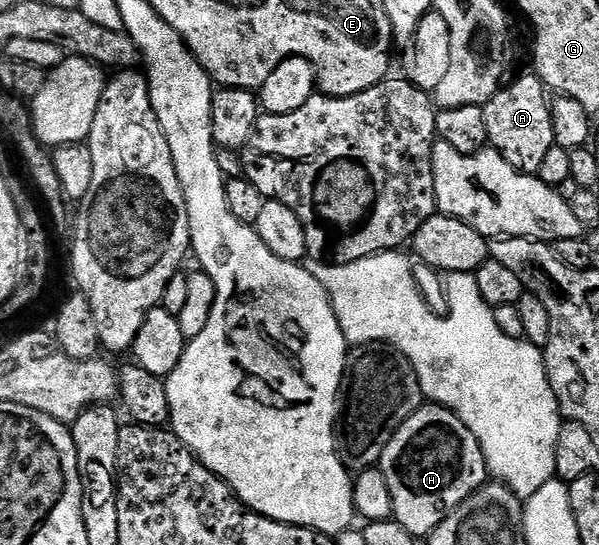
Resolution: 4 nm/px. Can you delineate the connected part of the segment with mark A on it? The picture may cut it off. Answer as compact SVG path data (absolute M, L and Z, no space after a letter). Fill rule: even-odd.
M536 75L521 77L498 89L495 96L484 105L487 119L489 145L496 149L511 167L520 173L536 175L547 151L555 143L553 140L553 111L547 86ZM546 93L546 94L545 94Z

